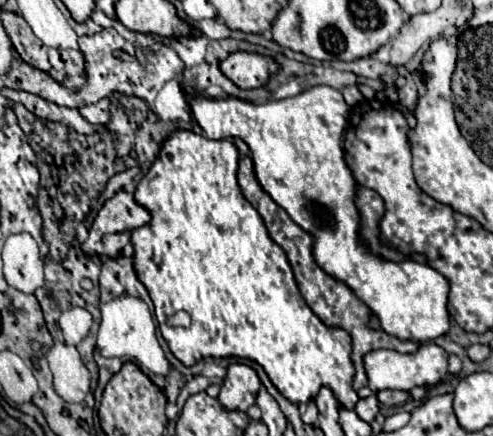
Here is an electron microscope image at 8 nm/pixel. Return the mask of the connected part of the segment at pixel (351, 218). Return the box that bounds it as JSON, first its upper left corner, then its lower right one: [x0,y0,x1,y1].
[189,86,449,342]

